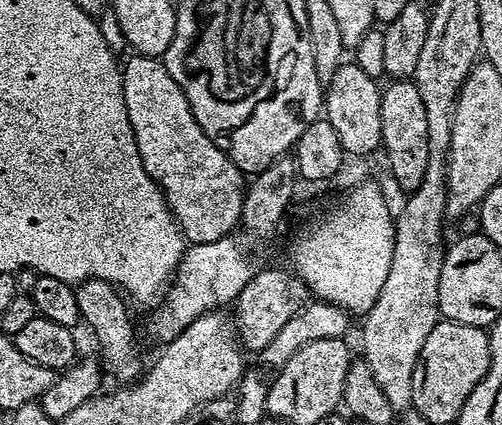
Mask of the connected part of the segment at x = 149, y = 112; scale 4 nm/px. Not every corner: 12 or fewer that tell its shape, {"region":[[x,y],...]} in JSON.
{"region":[[159,58],[121,66],[145,172],[188,243],[240,225],[243,171]]}

